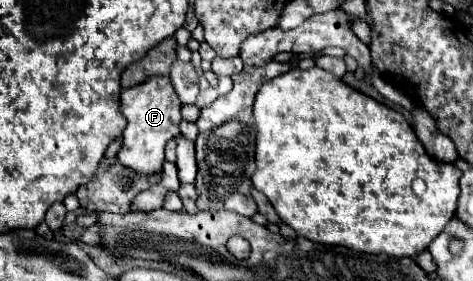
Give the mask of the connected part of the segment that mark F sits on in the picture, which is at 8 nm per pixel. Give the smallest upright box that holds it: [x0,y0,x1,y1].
[117,76,181,174]

